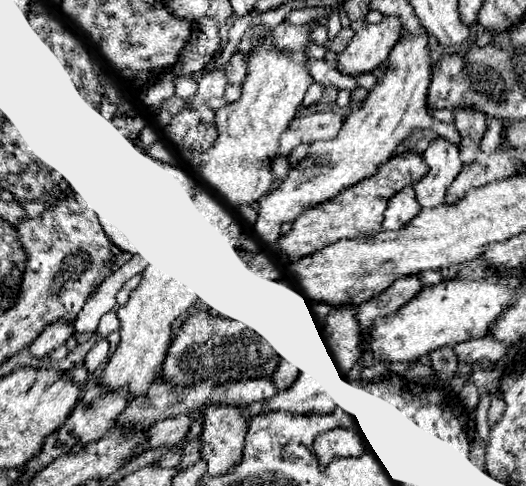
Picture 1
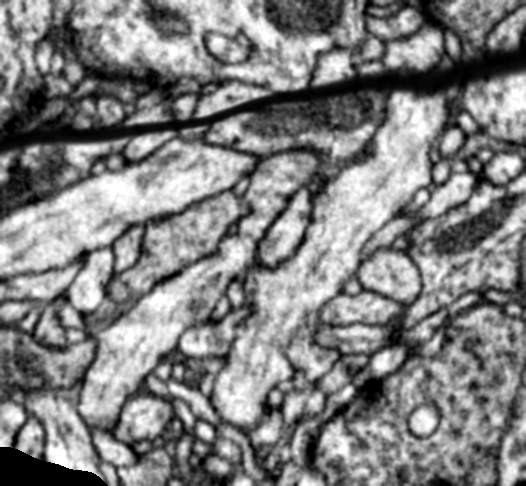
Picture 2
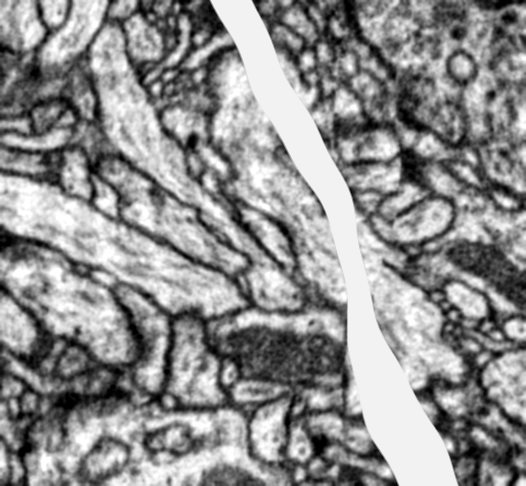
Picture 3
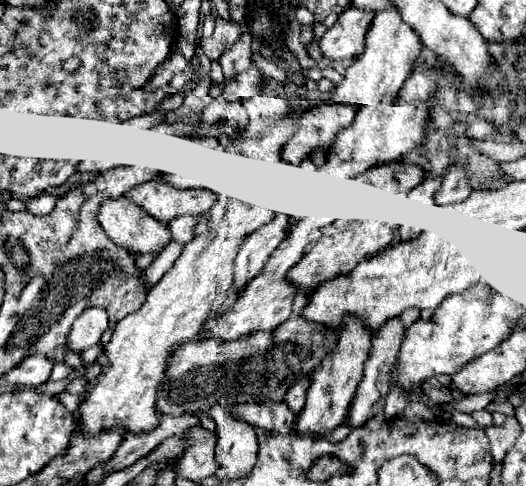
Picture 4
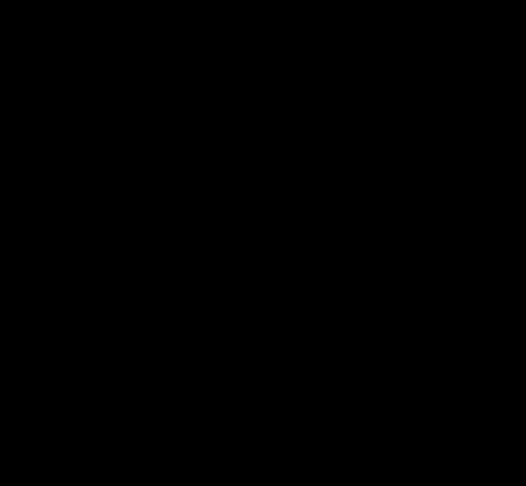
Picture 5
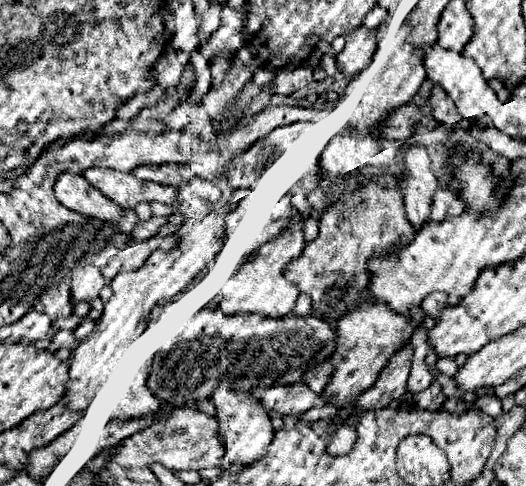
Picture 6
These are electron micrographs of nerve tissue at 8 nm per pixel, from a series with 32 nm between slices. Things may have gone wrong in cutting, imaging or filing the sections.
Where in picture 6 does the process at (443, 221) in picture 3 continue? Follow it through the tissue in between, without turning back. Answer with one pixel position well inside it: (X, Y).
(75, 192)

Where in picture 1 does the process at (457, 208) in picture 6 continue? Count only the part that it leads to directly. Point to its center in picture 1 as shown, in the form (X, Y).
(443, 159)

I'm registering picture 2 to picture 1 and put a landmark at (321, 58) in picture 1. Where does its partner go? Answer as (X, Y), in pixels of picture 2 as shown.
(196, 419)

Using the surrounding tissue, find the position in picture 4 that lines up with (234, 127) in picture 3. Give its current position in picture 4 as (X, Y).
(279, 119)

